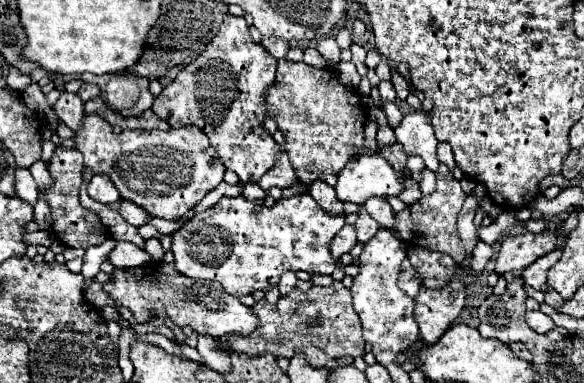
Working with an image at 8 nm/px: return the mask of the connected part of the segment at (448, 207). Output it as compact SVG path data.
M439 164L437 174L437 188L429 196L421 196L419 202L413 202L411 206L405 206L405 210L395 212L395 228L393 234L409 248L423 248L423 250L437 250L443 254L449 254L455 262L463 262L463 246L457 236L457 214L467 198L467 194L461 190L459 182L453 178L449 168L445 164Z

